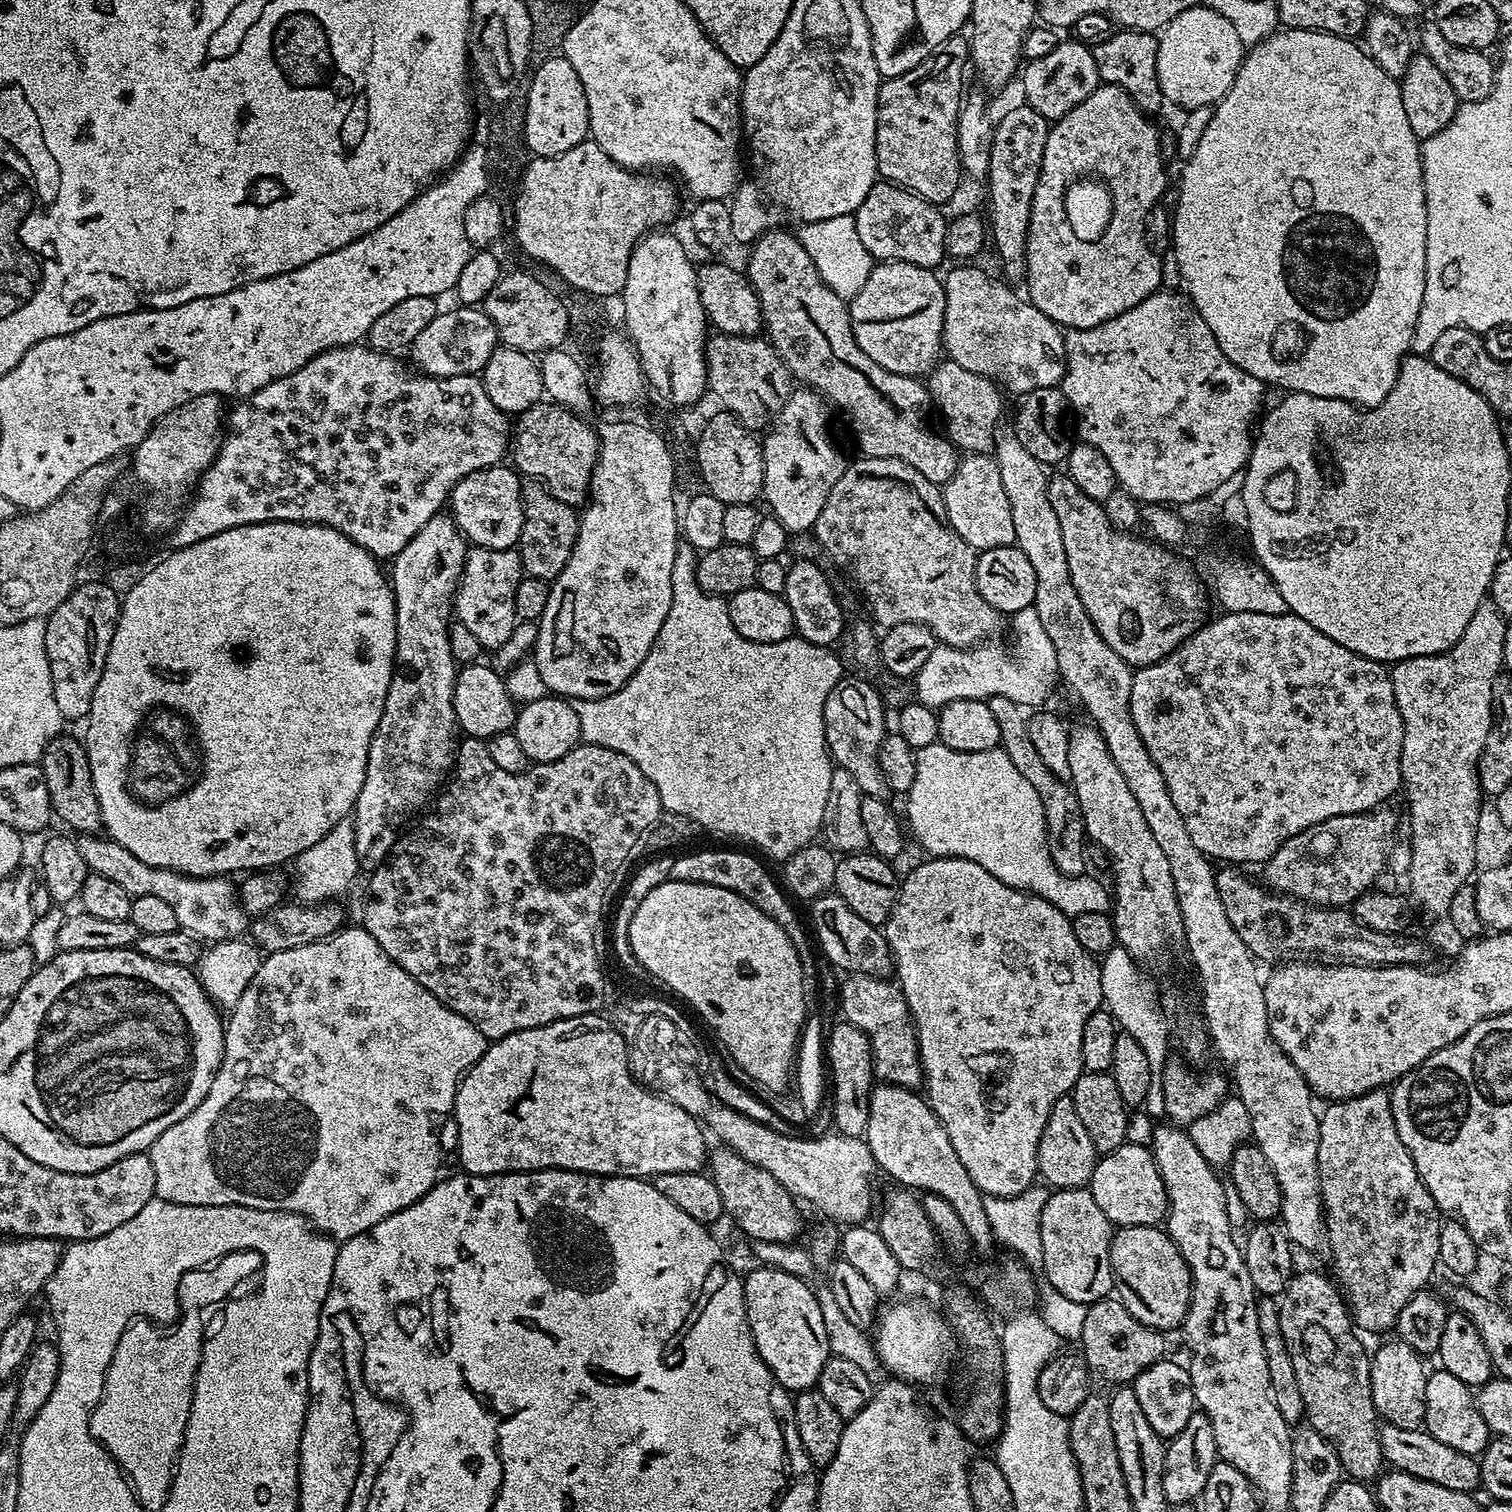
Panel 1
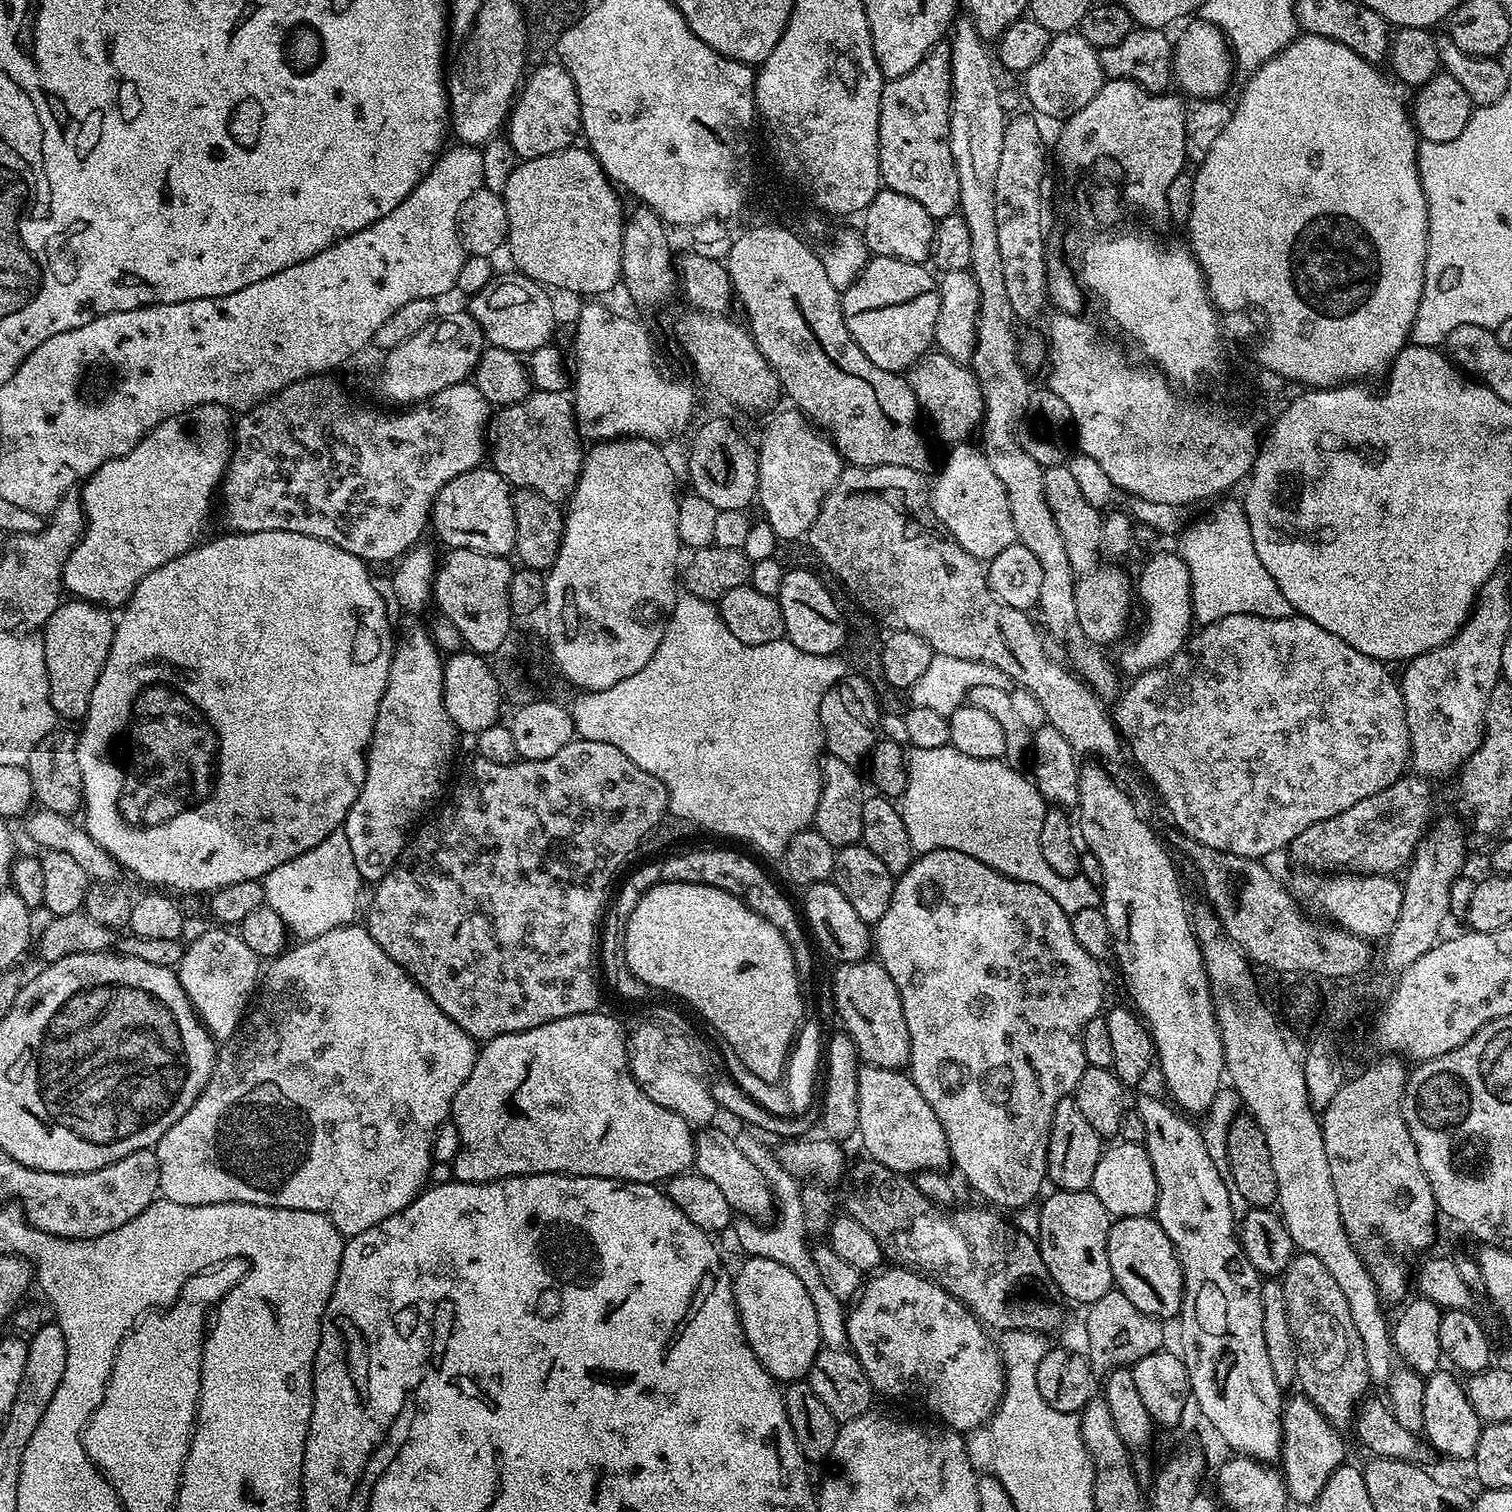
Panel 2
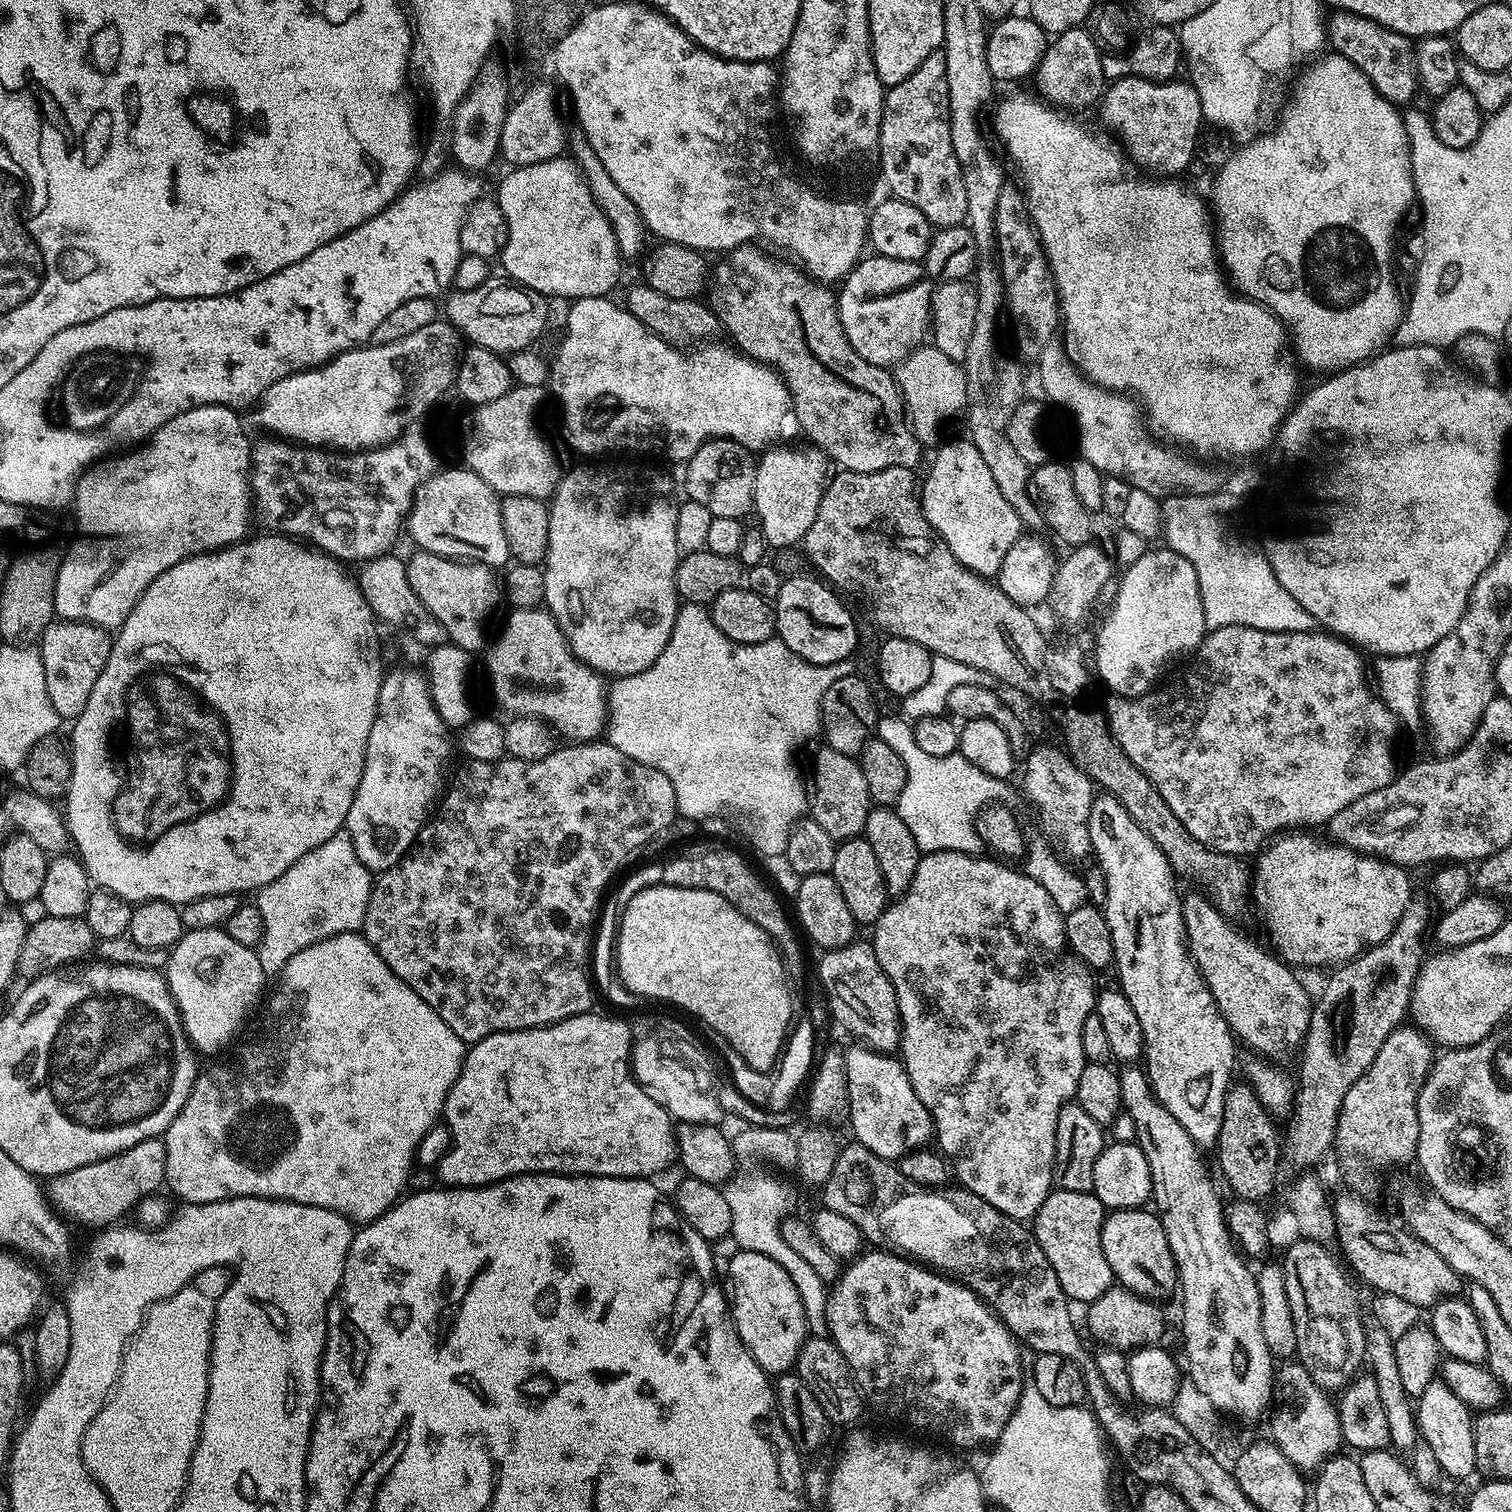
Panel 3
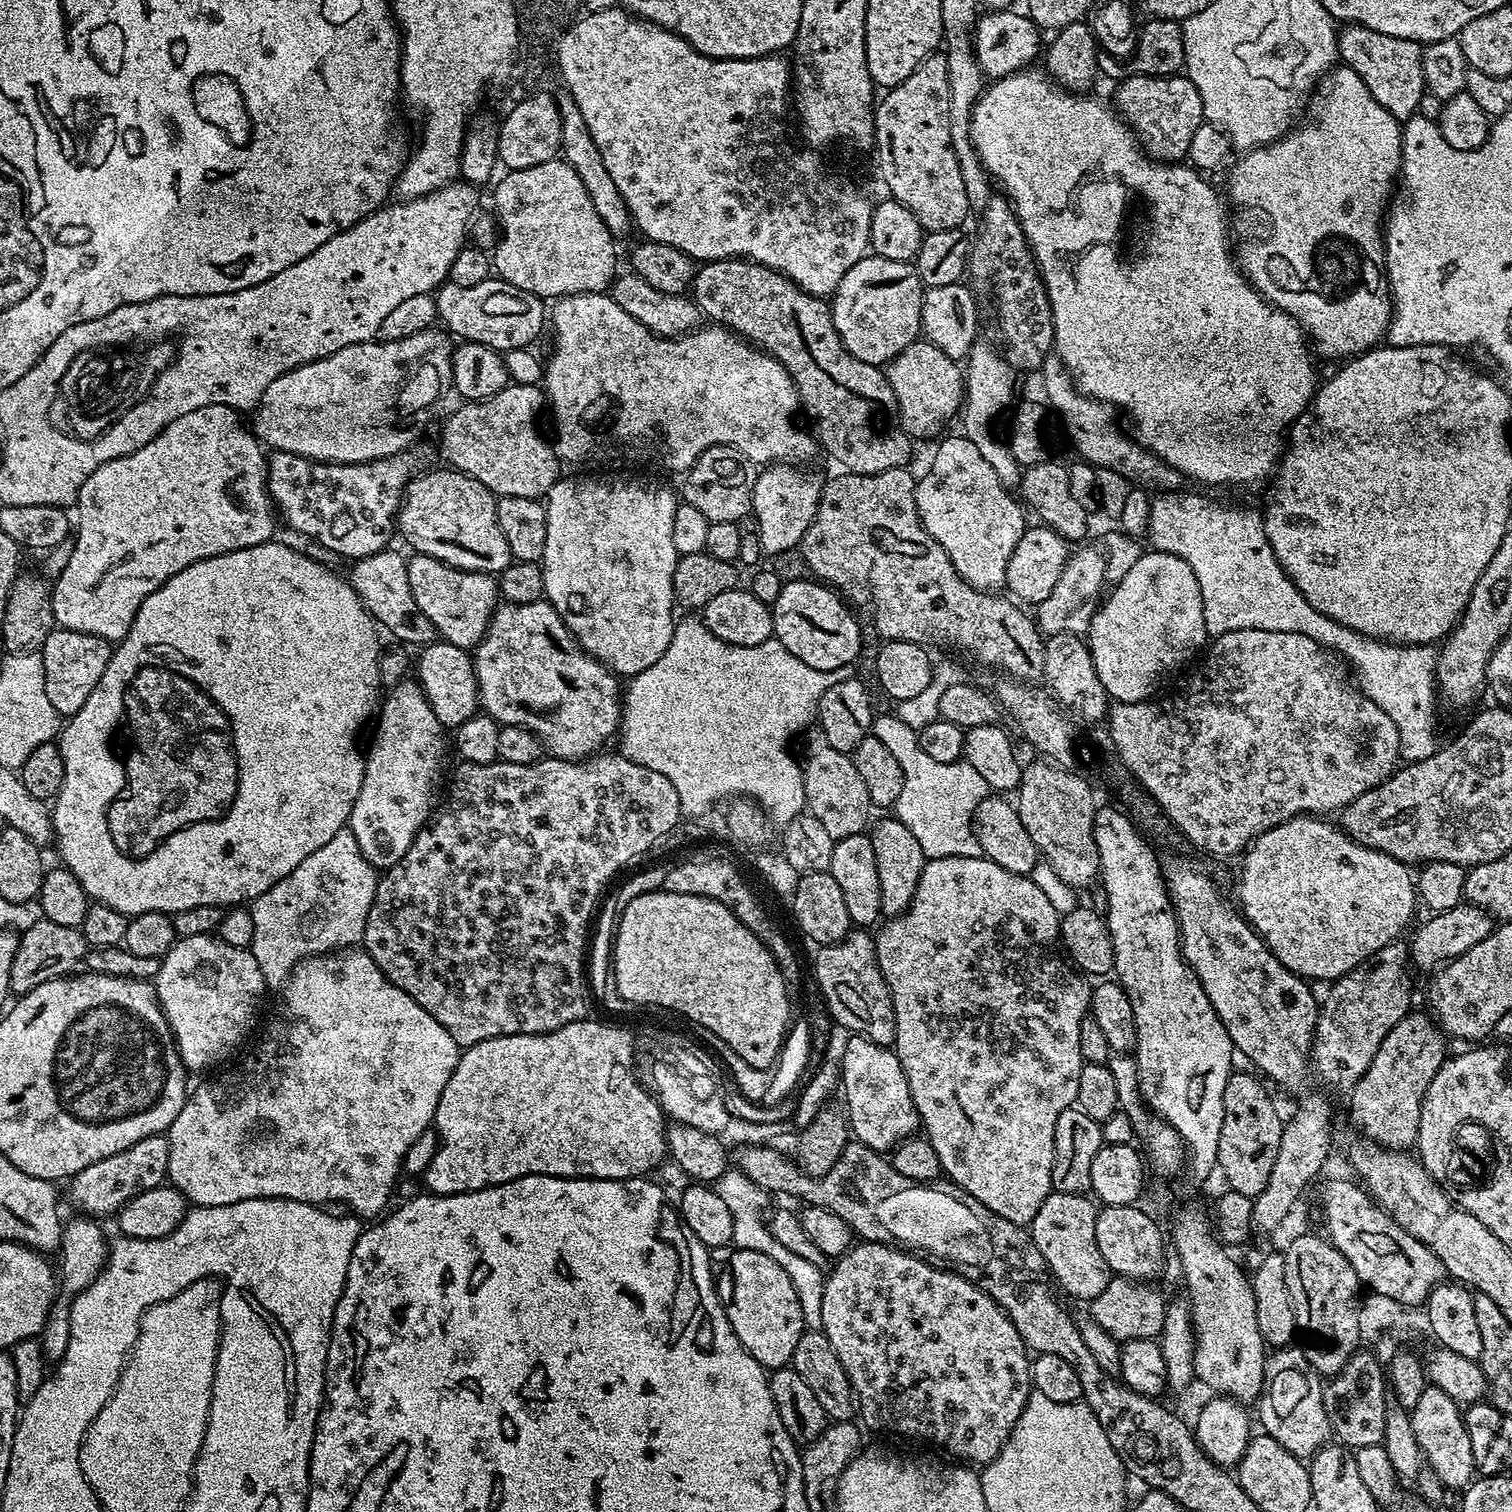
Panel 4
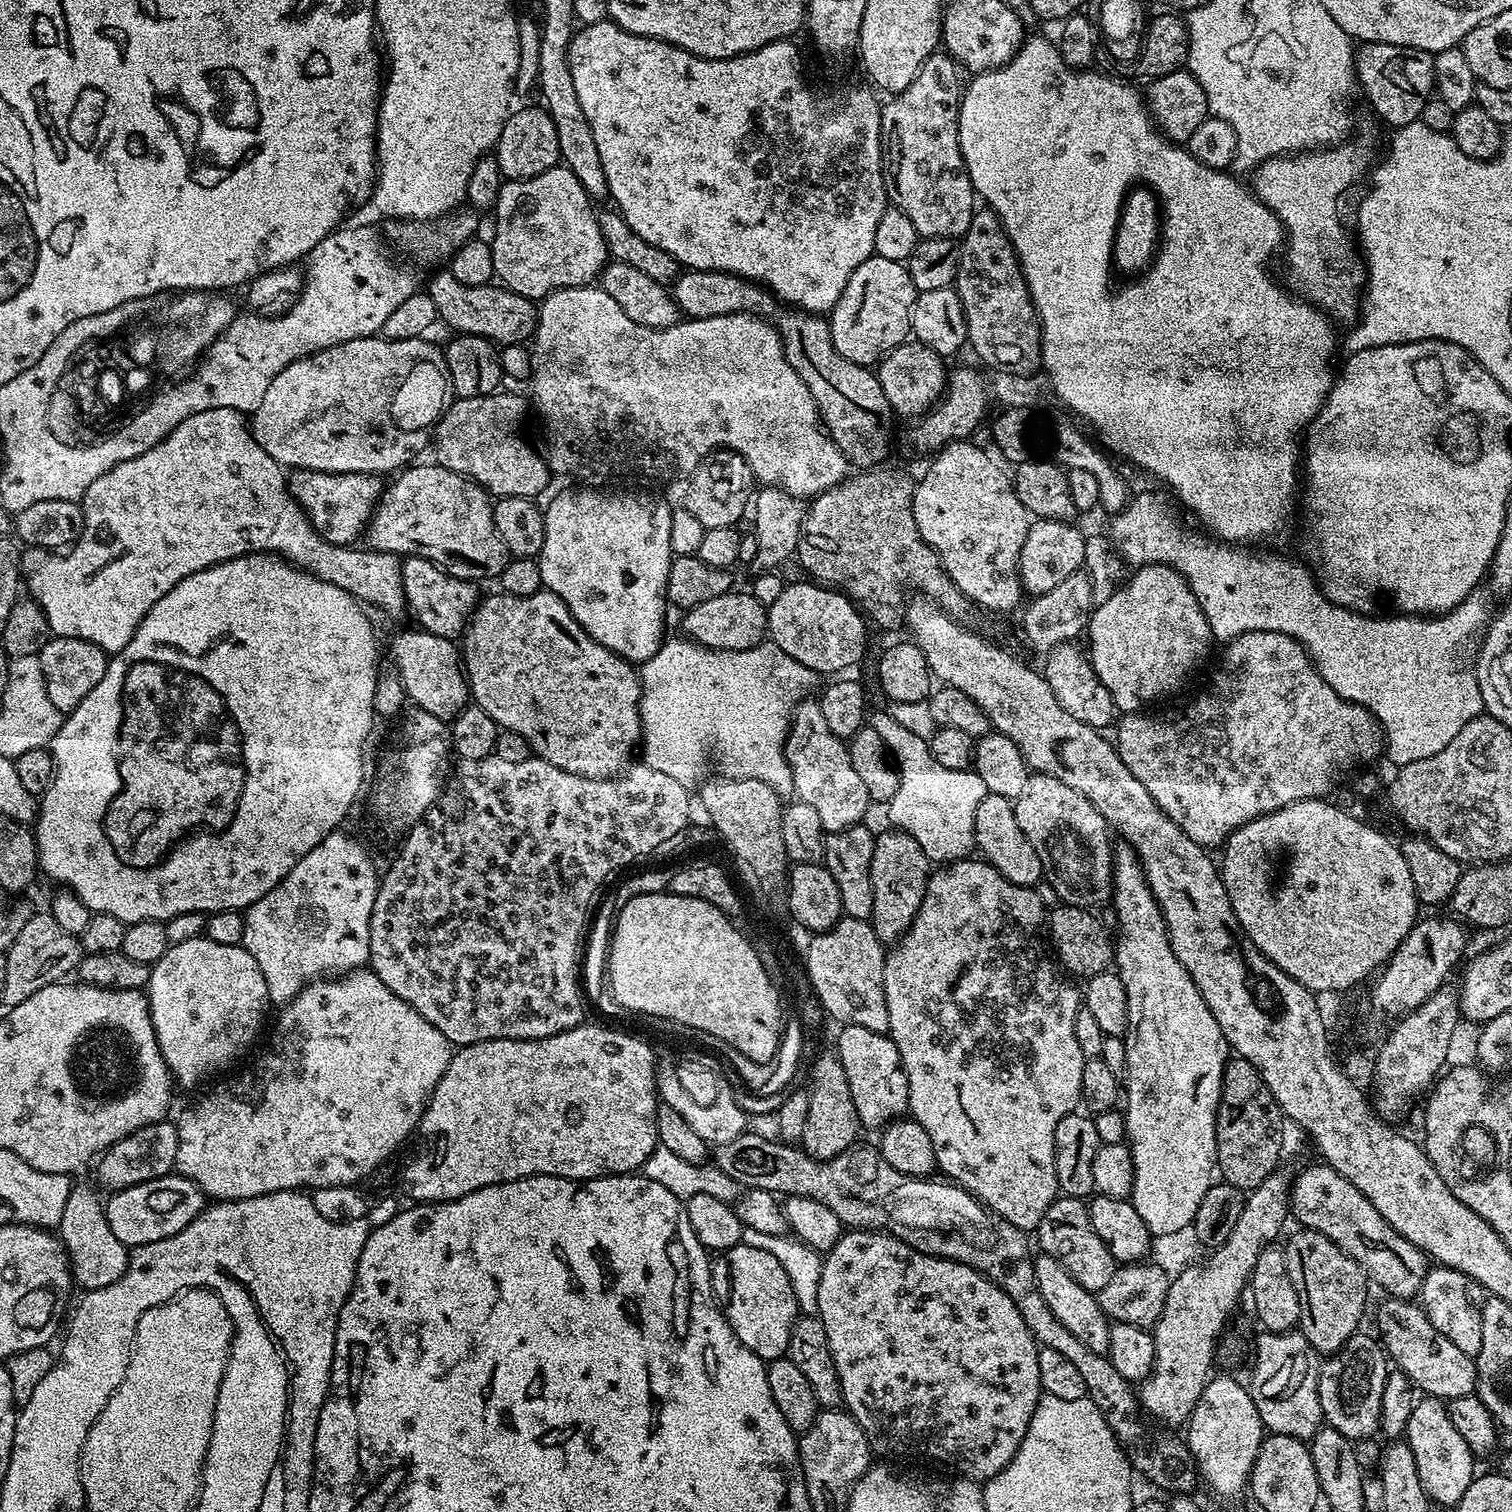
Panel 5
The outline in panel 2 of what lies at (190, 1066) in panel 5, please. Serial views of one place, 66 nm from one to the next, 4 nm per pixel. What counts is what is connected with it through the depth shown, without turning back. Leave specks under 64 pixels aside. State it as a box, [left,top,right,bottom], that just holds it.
[178,926,262,1042]

